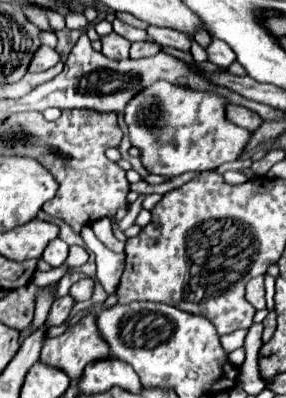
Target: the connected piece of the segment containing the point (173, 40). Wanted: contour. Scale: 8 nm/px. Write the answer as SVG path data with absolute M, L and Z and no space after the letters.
M149 26L147 28L147 34L151 40L155 40L157 44L163 44L163 46L171 46L171 48L177 48L181 52L189 52L191 48L191 42L187 36L183 36L183 32L175 32L173 28L155 28L155 26Z

